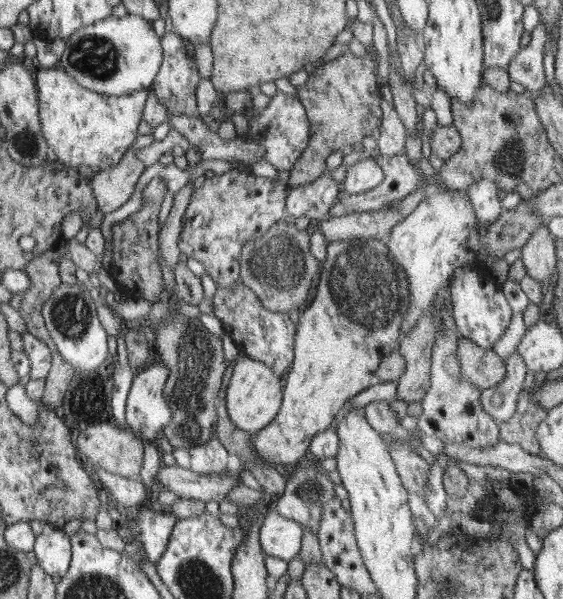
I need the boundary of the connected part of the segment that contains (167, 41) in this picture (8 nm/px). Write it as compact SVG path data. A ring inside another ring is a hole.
M172 32L164 34L163 37L161 37L161 46L163 47L163 60L158 75L155 77L155 80L151 85L156 97L159 99L160 103L168 109L168 111L173 113L173 115L190 116L202 119L202 117L198 117L196 95L194 95L194 93L196 93L196 85L198 85L198 81L200 81L200 75L198 75L198 69L196 69L194 59L192 59L192 57L186 53L186 49L184 49L184 41L182 41L182 37Z

